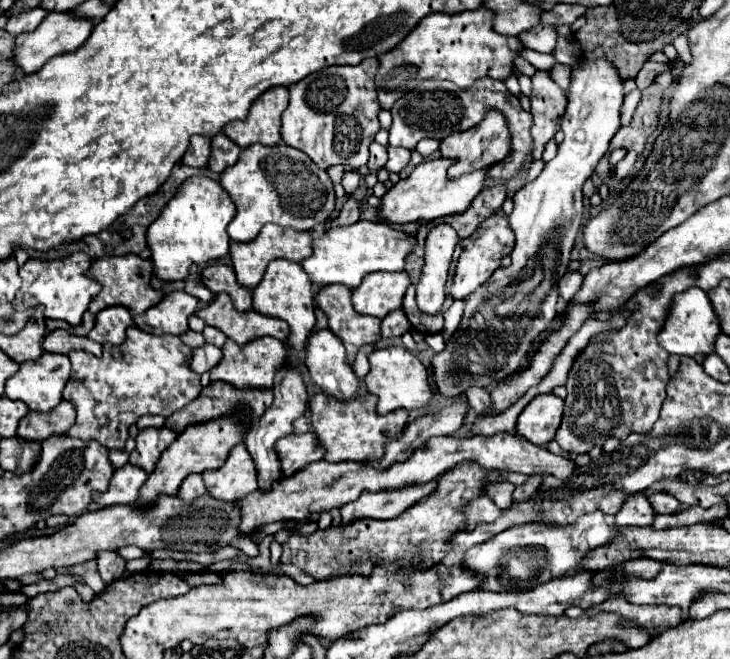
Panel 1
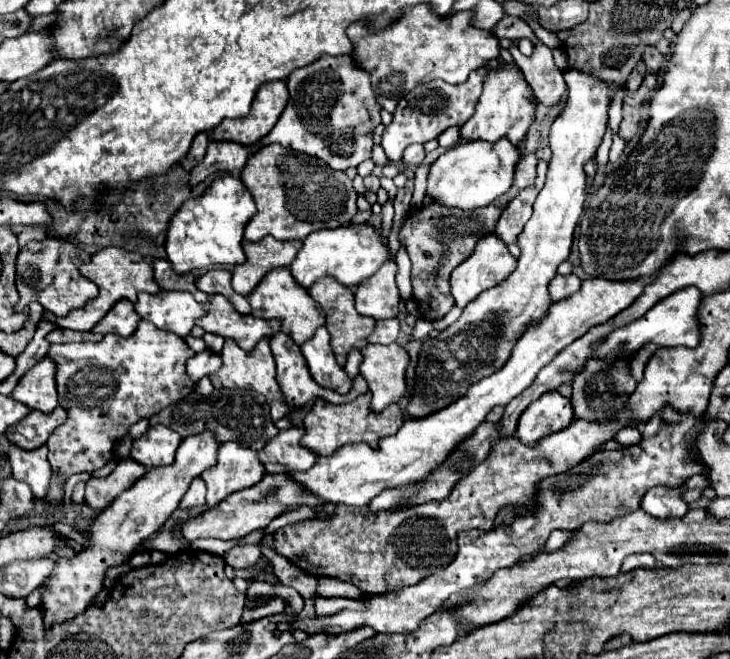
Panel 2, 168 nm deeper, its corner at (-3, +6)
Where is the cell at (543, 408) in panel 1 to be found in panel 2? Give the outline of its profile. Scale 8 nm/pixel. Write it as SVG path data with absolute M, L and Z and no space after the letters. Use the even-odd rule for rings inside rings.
M548 391L538 401L530 403L522 413L516 437L526 445L534 445L538 439L568 427L572 419L574 415L570 401L558 391Z

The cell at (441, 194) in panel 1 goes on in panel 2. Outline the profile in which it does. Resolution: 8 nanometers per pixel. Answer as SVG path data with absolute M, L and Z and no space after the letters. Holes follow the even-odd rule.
M502 137L502 141L486 143L486 141L470 141L460 143L446 153L442 153L428 171L428 187L426 197L430 201L448 207L448 209L462 209L474 211L478 207L490 205L496 197L504 195L510 189L510 181L514 175L514 165L518 163L518 149L510 145Z

